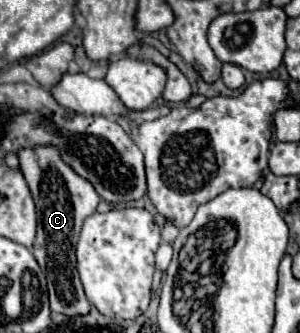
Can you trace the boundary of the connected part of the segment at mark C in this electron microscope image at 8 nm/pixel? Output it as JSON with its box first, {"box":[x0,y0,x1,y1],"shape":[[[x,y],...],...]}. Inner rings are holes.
{"box":[19,147,99,317],"shape":[[[51,147],[19,151],[19,163],[37,207],[37,239],[33,243],[33,255],[47,275],[51,311],[65,317],[87,315],[91,303],[87,301],[83,285],[79,281],[75,245],[83,221],[95,213],[99,195],[95,193],[95,189],[91,189],[91,183],[83,181],[83,177],[79,177],[69,165],[65,165],[59,153],[55,153],[55,149]]]}

